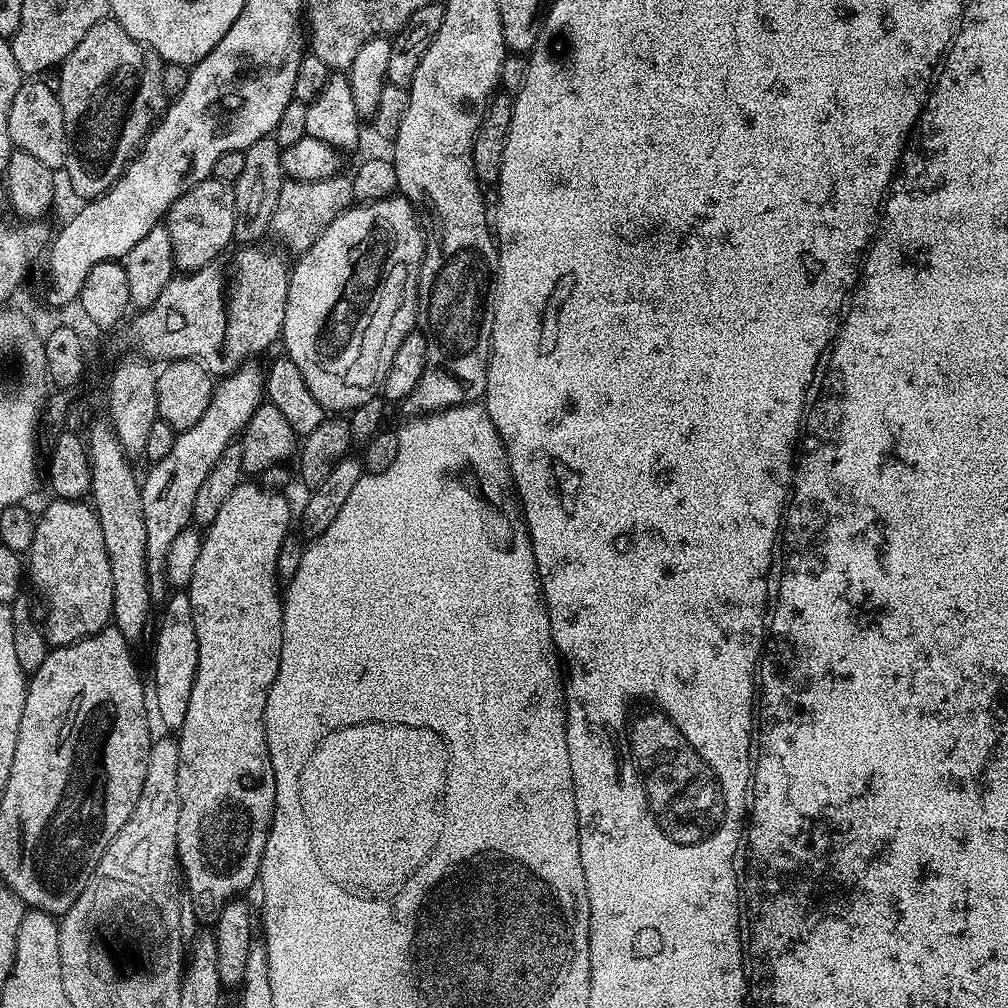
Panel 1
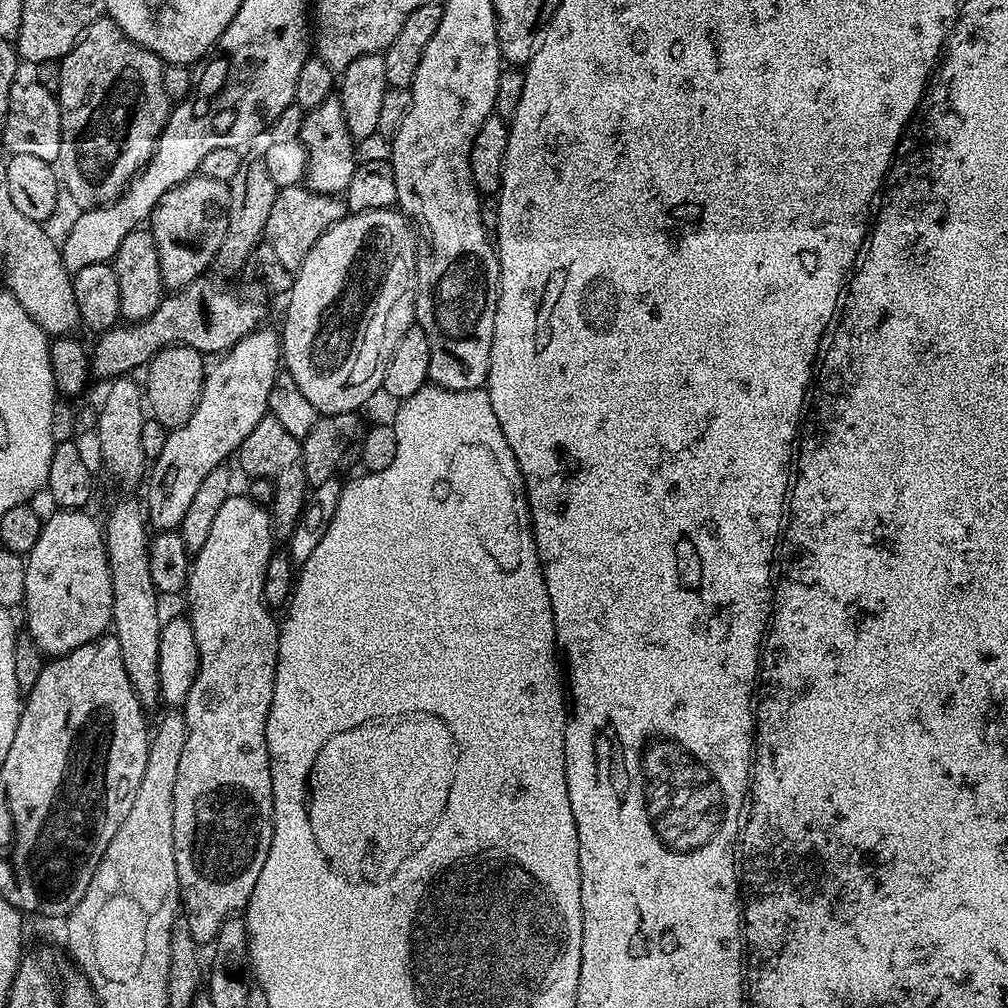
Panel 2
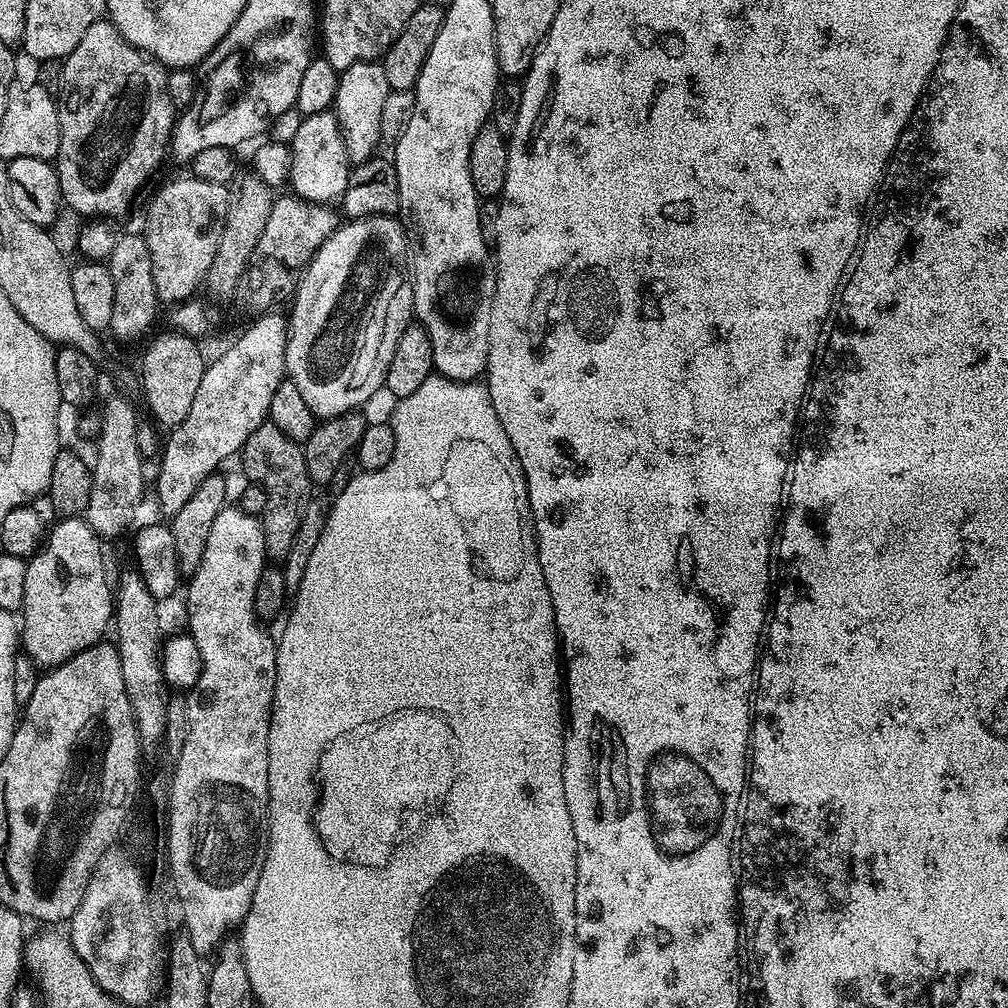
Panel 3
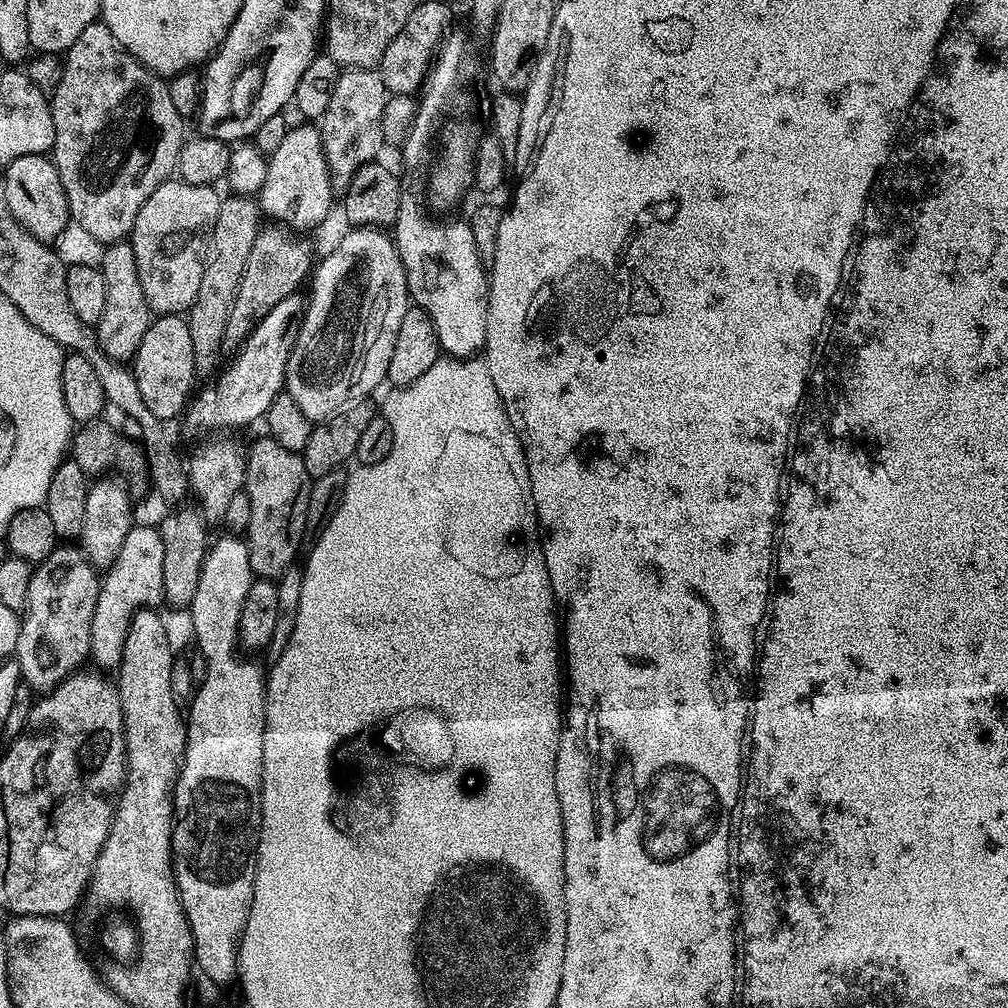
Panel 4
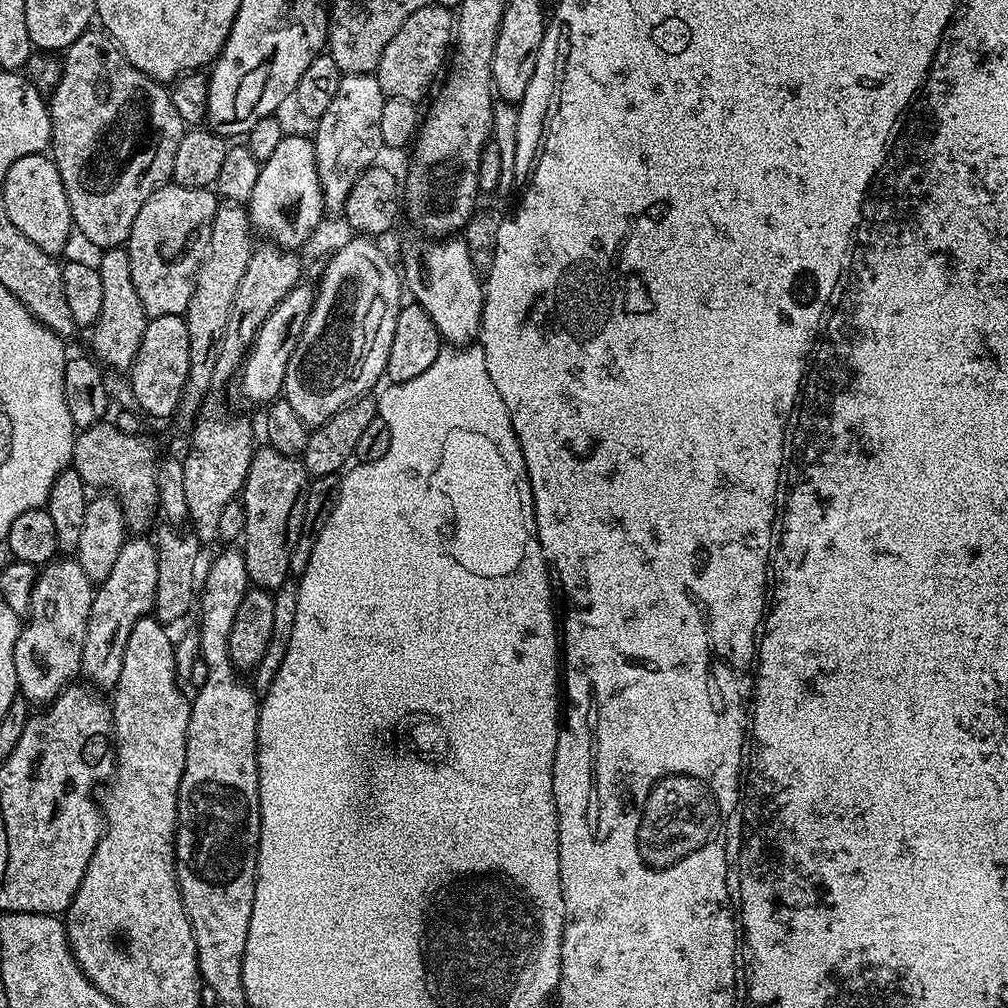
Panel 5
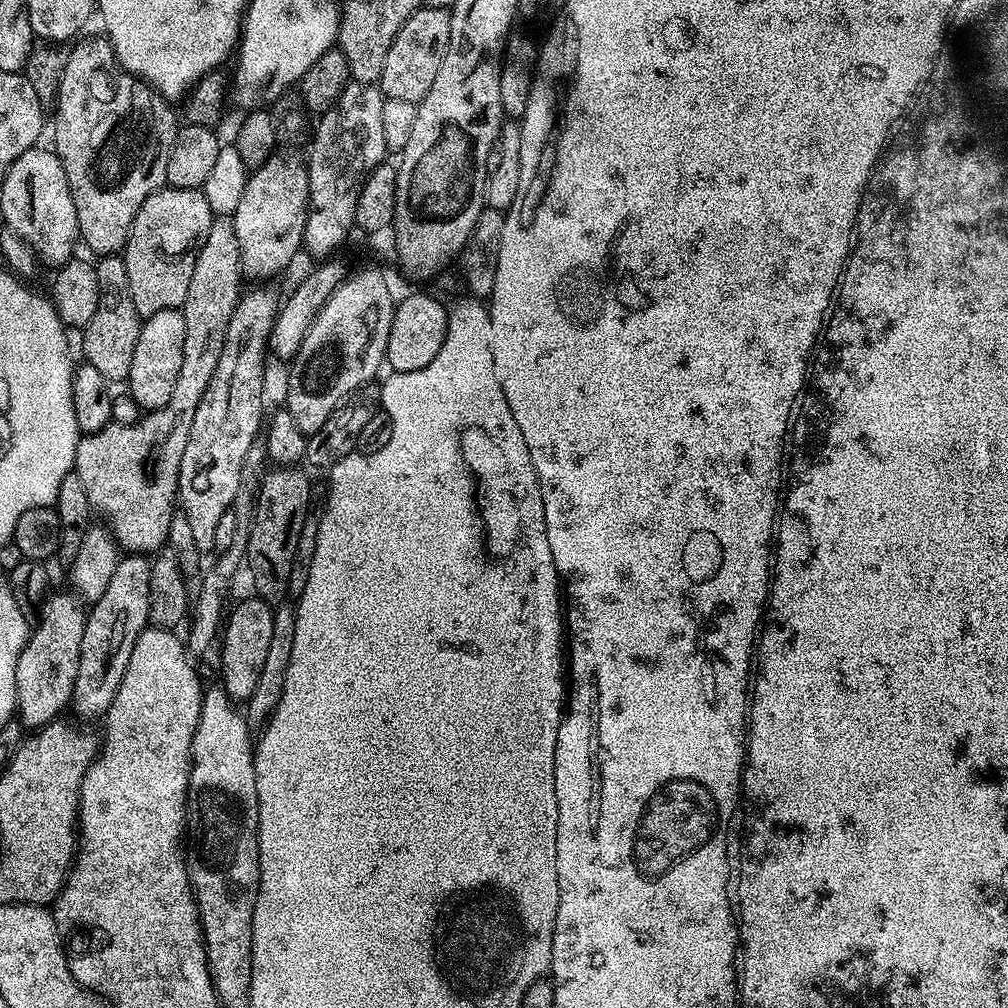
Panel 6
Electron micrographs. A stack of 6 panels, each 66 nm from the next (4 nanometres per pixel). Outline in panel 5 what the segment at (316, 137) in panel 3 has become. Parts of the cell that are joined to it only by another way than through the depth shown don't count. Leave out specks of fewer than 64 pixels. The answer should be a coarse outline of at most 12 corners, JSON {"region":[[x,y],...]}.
{"region":[[285,136],[246,201],[257,237],[300,247],[326,216],[316,146]]}

